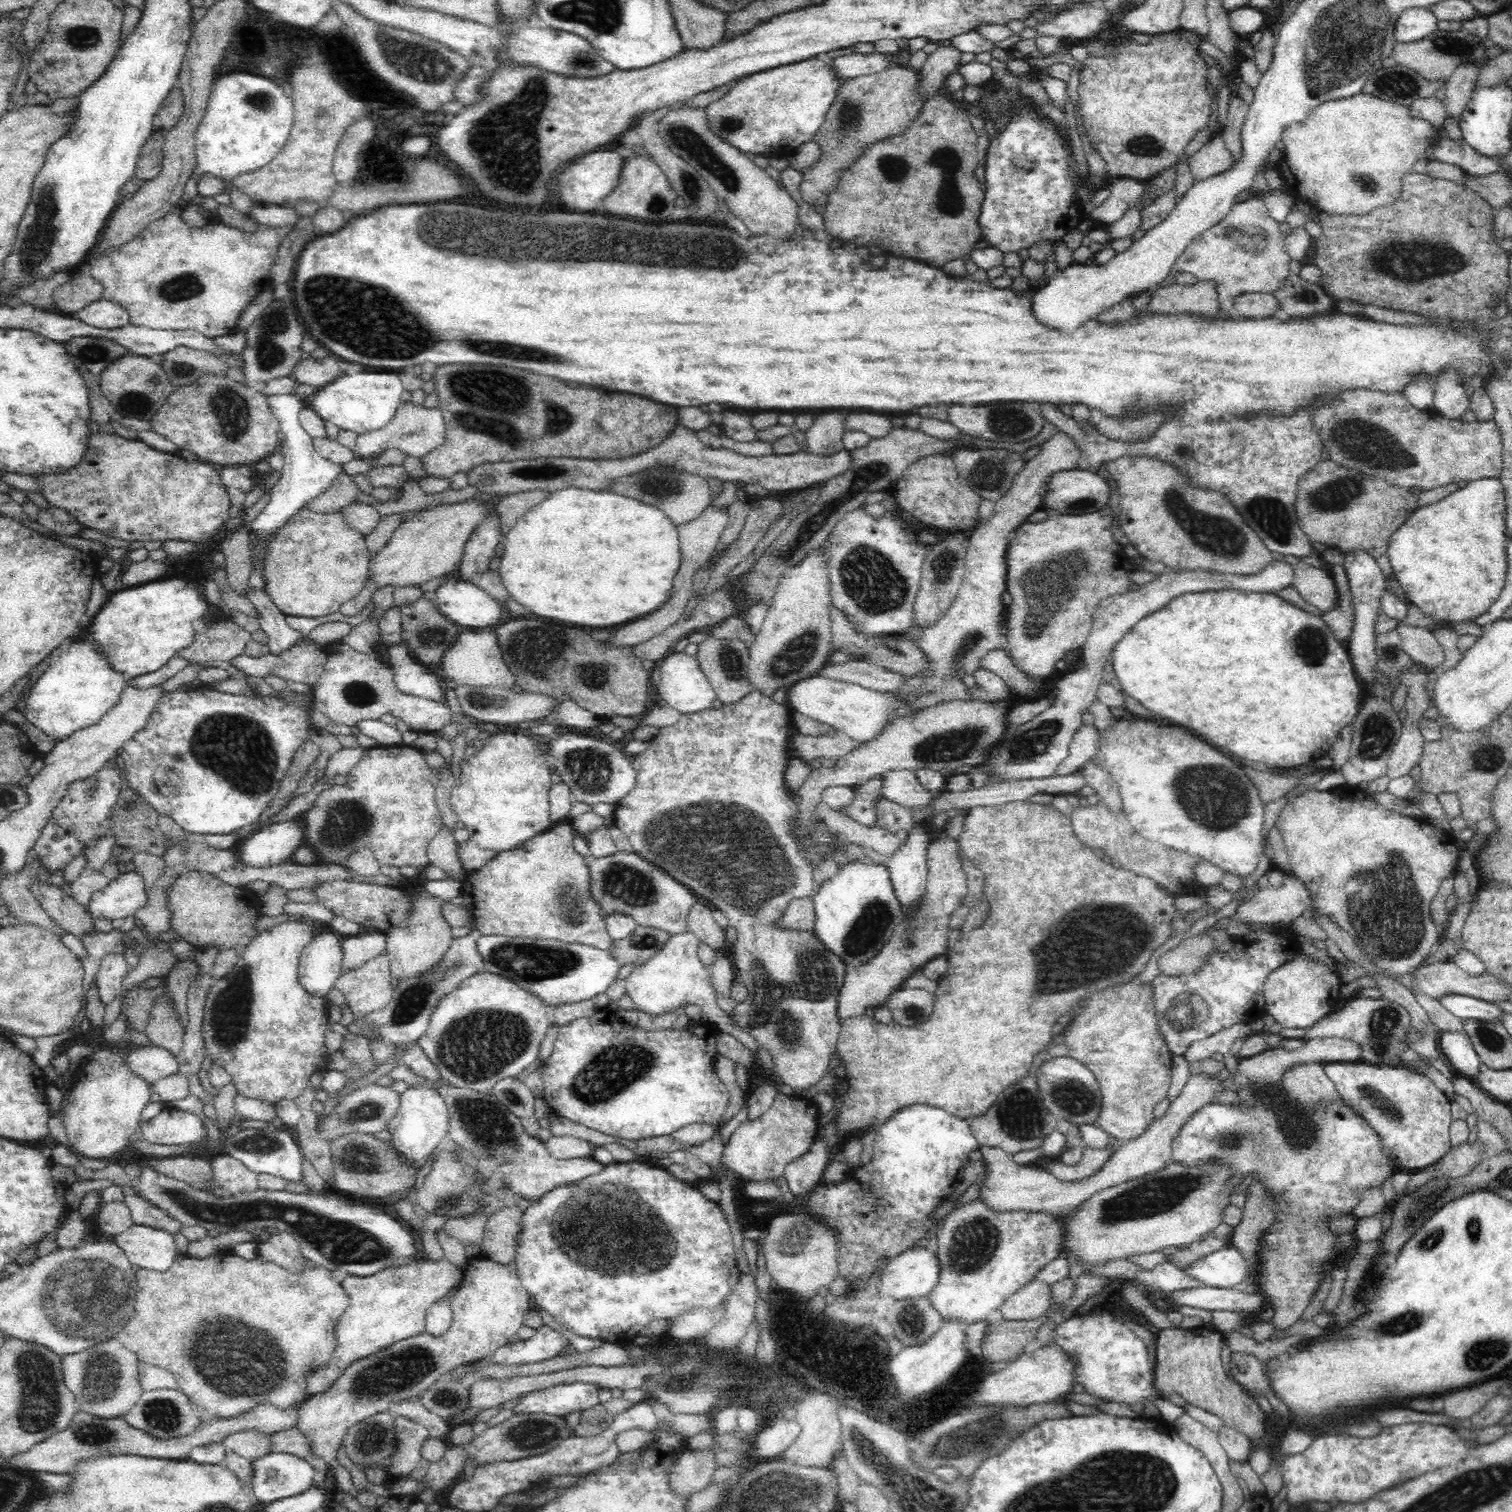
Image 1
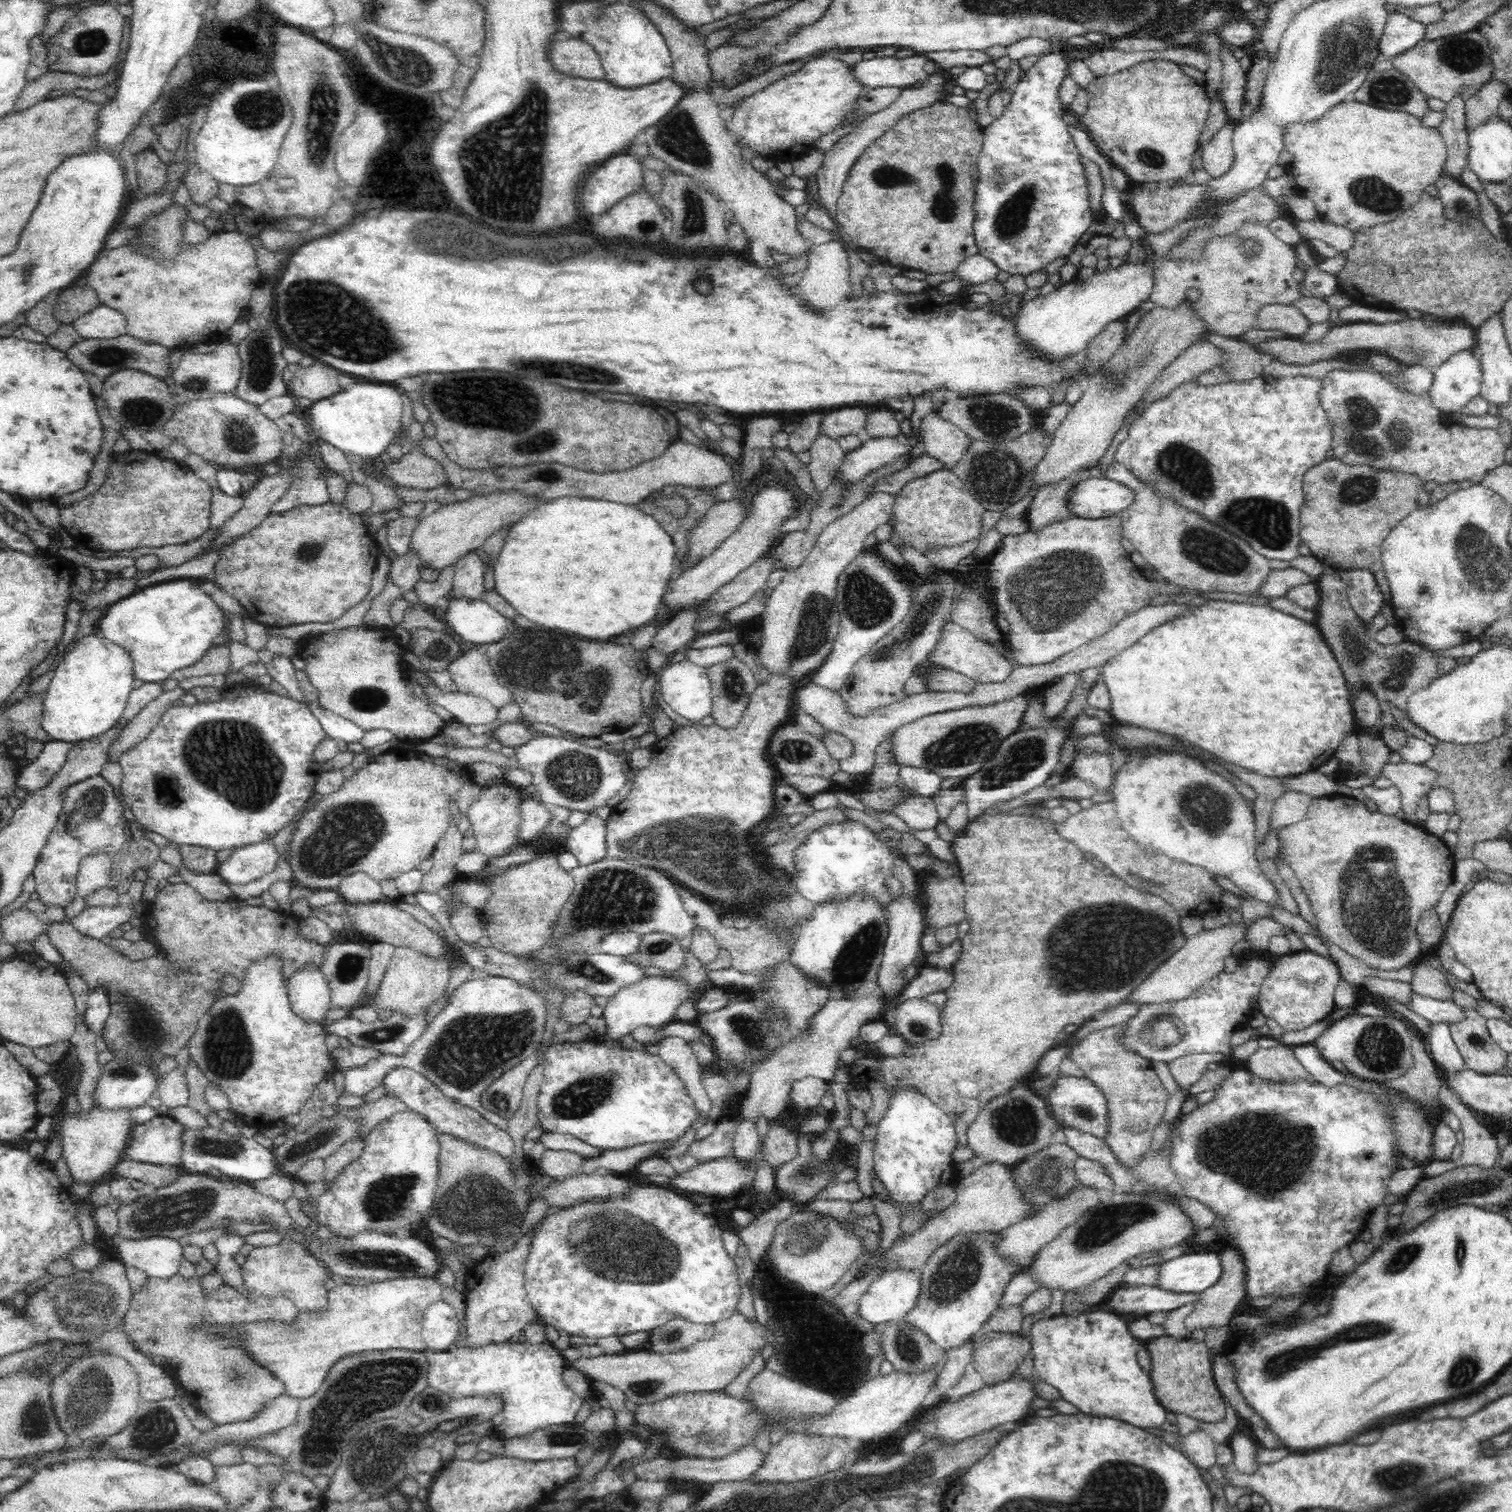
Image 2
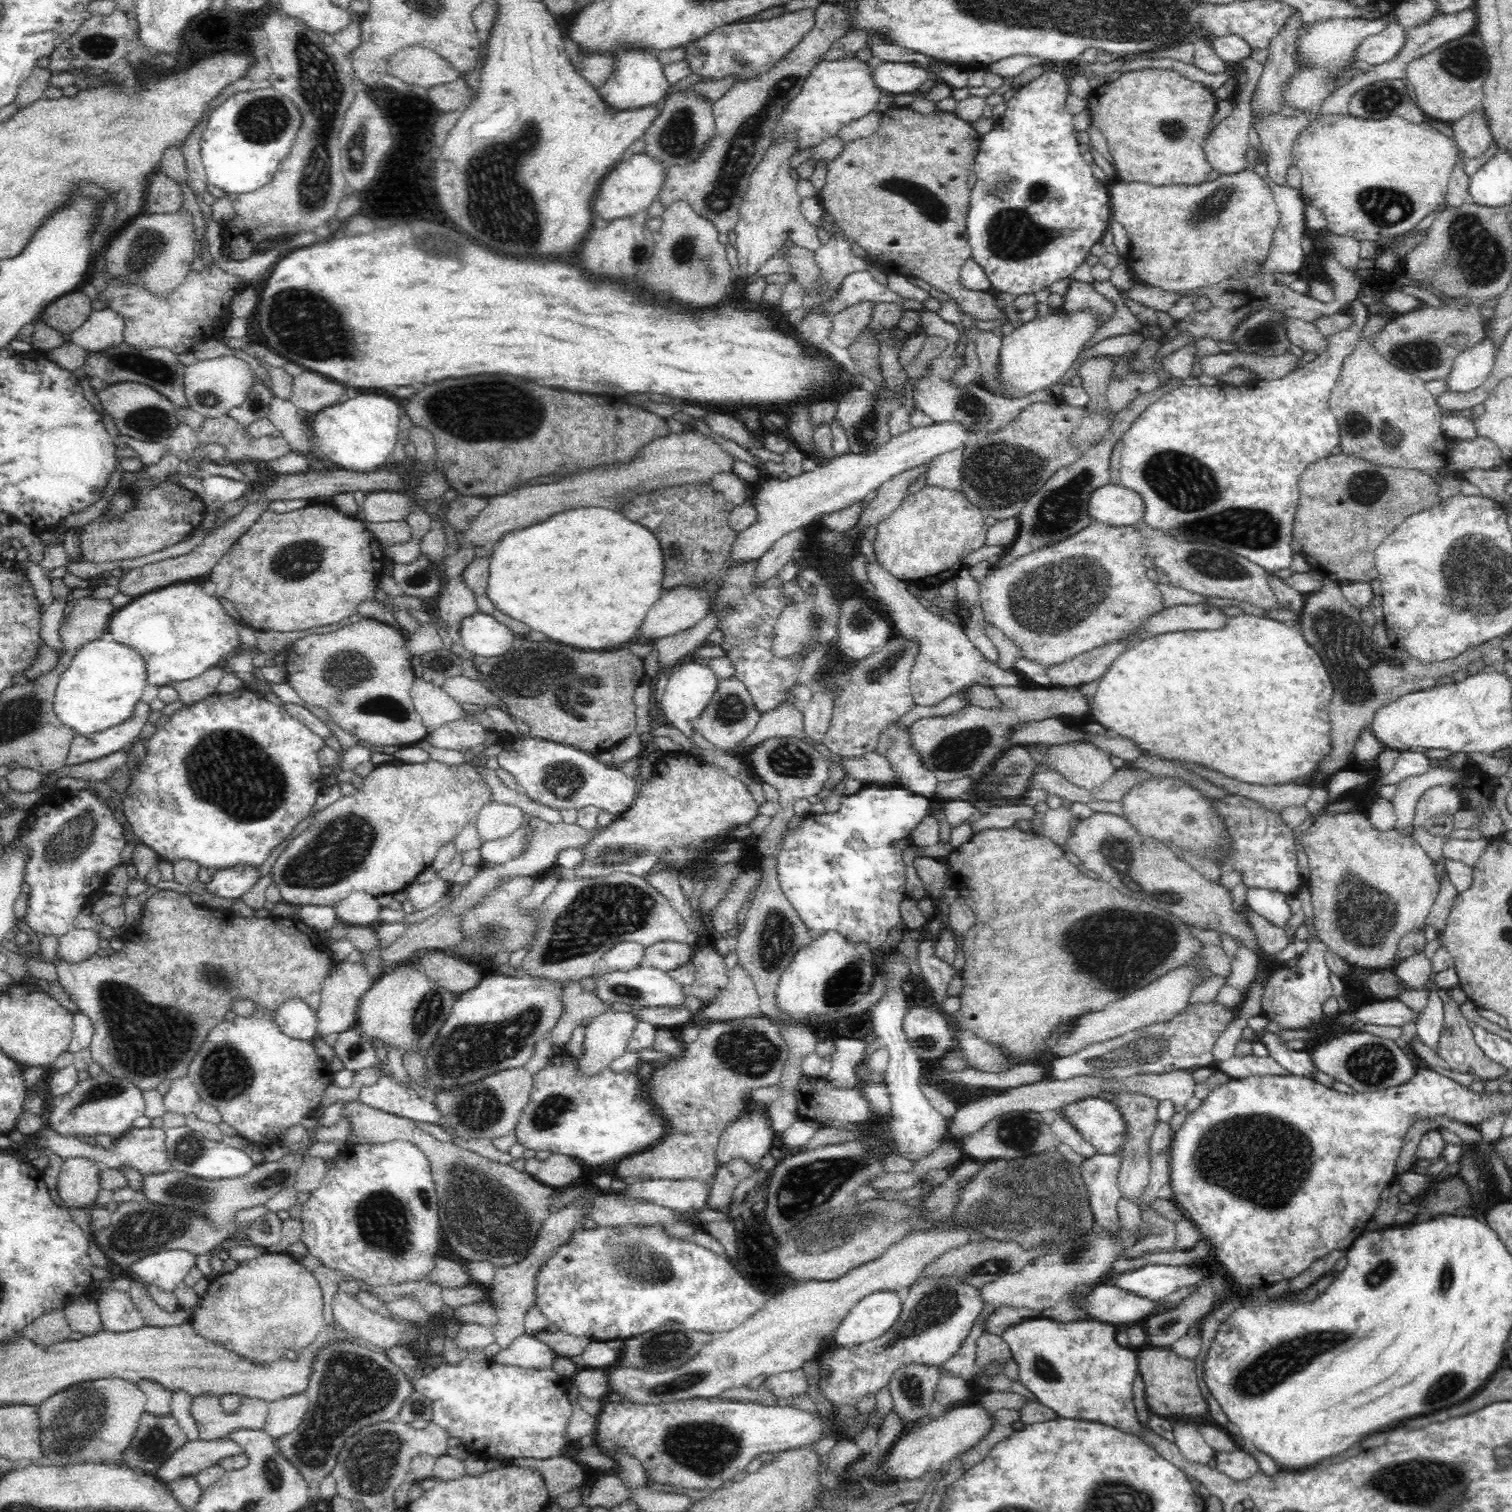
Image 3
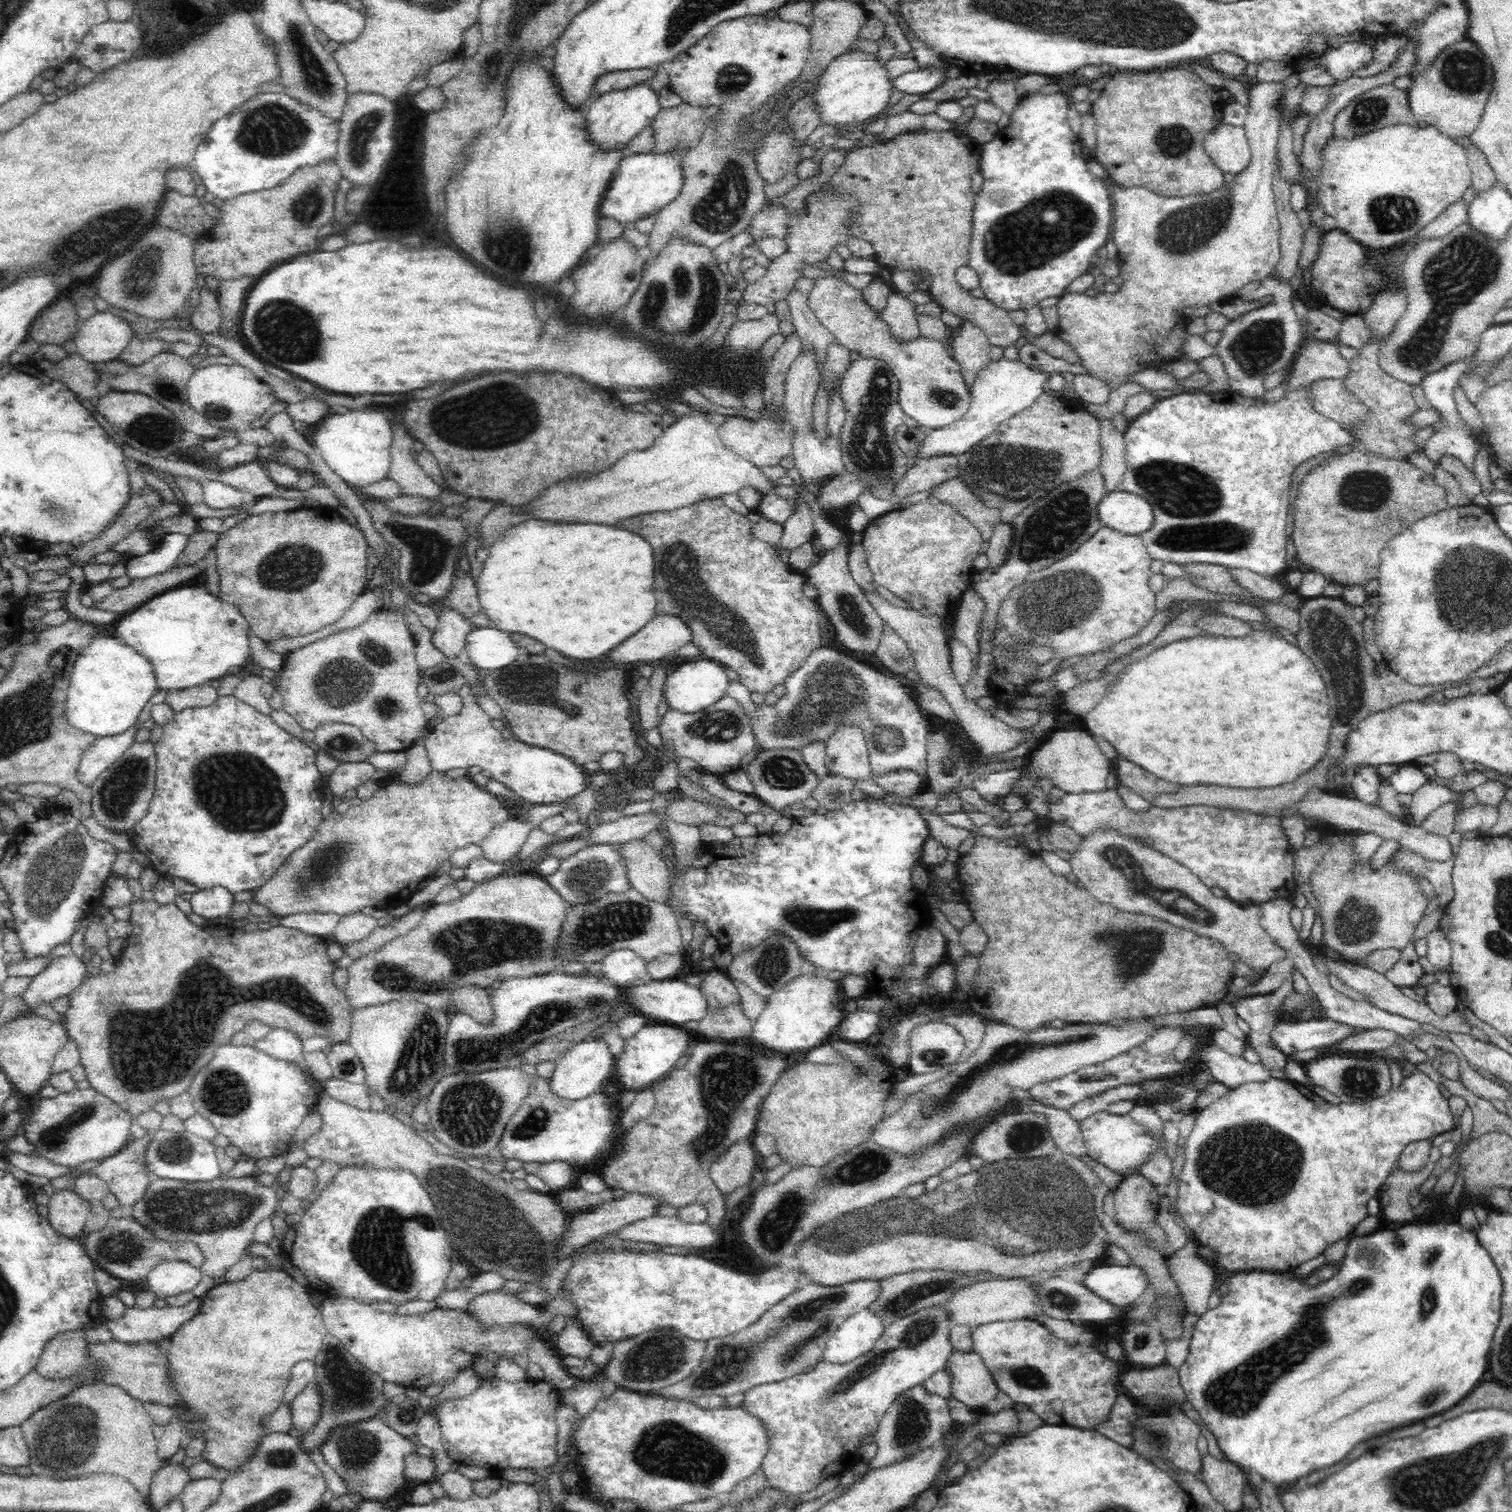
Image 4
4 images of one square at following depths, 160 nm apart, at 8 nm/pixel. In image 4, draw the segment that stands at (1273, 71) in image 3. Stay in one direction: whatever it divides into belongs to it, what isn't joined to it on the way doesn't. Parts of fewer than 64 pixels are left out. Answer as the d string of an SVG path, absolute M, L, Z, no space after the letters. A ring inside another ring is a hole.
M1260 80L1260 82L1253 81L1249 83L1248 87L1248 114L1245 118L1243 127L1245 130L1248 143L1251 147L1251 162L1249 166L1239 174L1234 176L1232 182L1224 183L1221 187L1211 190L1207 193L1198 193L1193 195L1161 195L1156 191L1148 190L1145 186L1131 186L1123 187L1116 182L1111 181L1107 176L1104 179L1105 184L1108 187L1110 199L1113 203L1113 226L1111 227L1111 236L1116 241L1116 248L1118 249L1118 264L1120 267L1119 276L1123 279L1124 283L1120 286L1118 292L1114 293L1099 293L1095 297L1085 295L1085 293L1074 293L1072 291L1066 291L1063 295L1059 296L1057 303L1058 312L1058 327L1057 330L1060 334L1060 339L1070 343L1078 355L1080 355L1080 364L1087 370L1087 374L1106 382L1110 390L1118 388L1124 384L1124 382L1130 382L1130 377L1136 372L1153 368L1154 365L1174 358L1179 358L1181 350L1181 338L1185 335L1188 318L1184 314L1184 308L1198 308L1200 306L1208 306L1210 303L1222 302L1233 298L1233 292L1240 286L1252 282L1252 280L1260 280L1264 276L1268 276L1271 273L1276 263L1281 257L1280 242L1278 242L1278 236L1280 234L1280 222L1277 218L1277 211L1275 206L1275 194L1273 191L1273 172L1274 172L1274 160L1276 160L1277 145L1279 142L1279 130L1281 121L1281 105L1283 104L1283 98L1287 91L1286 82L1280 80L1280 82L1268 82L1268 80Z

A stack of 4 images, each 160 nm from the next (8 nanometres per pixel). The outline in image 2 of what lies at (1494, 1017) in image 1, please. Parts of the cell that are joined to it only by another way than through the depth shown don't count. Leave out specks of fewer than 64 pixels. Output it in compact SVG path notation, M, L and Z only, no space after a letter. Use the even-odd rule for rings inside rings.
M1414 994L1412 1004L1408 1004L1407 1007L1424 1019L1432 1021L1432 1024L1448 1023L1450 1025L1466 1018L1466 1009L1454 999L1440 1000Z

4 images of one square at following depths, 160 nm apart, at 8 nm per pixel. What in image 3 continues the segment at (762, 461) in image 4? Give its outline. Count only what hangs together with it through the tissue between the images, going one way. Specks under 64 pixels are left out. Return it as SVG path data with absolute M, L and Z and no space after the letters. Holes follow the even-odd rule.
M707 413L702 420L706 421L708 427L712 431L722 434L726 439L730 439L739 446L742 446L748 450L748 448L762 448L763 442L757 442L755 436L750 434L744 427L744 424L734 420L730 415L723 413Z

